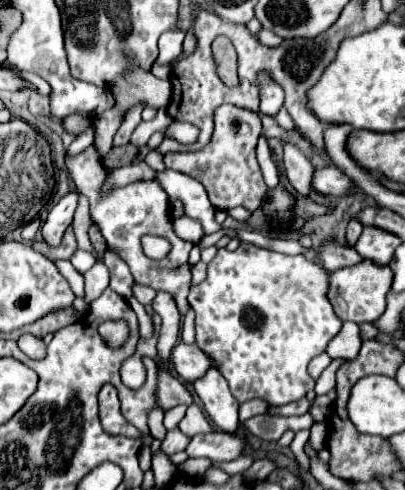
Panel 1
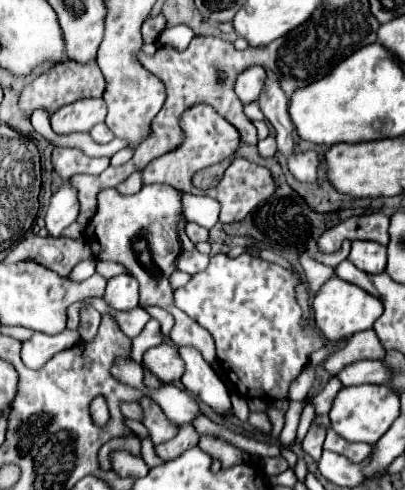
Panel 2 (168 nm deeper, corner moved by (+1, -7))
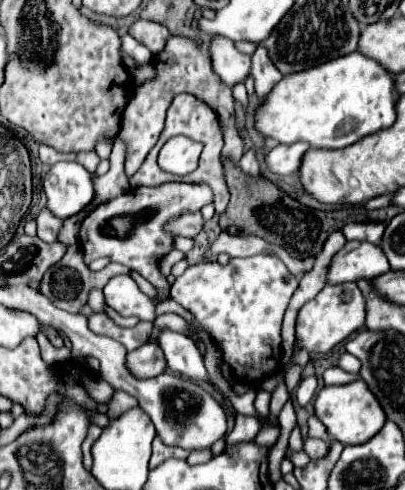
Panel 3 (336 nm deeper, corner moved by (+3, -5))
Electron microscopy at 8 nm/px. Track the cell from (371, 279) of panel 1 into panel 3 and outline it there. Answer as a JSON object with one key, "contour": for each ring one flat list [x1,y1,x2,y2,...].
{"contour":[[355,283,325,285,315,299,311,299,297,317,297,337,303,341,301,347,311,353,325,353,339,341,347,339,351,333,363,329,365,325,365,299]]}

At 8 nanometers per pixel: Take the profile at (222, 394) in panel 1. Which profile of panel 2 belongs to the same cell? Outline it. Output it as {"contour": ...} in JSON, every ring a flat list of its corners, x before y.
{"contour":[[179,347,179,355,185,363,185,371,181,377,185,389,193,393,201,403,209,405,213,411,227,415,227,411,231,409,231,401,221,377,205,363,205,359,195,347]]}

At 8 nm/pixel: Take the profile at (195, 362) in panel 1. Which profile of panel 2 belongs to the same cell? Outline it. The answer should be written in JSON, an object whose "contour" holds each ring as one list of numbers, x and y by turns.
{"contour":[[167,343,147,349,143,355,143,367,163,383,175,383,183,373,183,361,177,353,177,347]]}

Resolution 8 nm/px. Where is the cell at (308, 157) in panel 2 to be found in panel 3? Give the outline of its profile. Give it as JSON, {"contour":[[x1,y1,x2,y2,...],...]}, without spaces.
{"contour":[[295,143,295,145,277,145,273,151,267,153,267,165,277,175,295,175,299,173,299,165,303,161,305,151,309,145]]}

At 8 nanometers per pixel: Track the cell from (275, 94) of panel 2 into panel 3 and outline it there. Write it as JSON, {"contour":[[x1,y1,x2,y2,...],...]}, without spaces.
{"contour":[[257,47,253,53,253,65,251,65,251,75,255,79,255,93,259,99,267,97,271,89,283,79,283,75,271,65,271,59,267,57,267,49]]}

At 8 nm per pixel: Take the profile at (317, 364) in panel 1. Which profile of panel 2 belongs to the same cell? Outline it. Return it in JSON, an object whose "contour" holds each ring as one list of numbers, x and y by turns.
{"contour":[[307,365,305,371,297,379,293,379,293,383,289,387,289,401,303,401,309,395,313,379,315,379,315,369,311,365]]}

